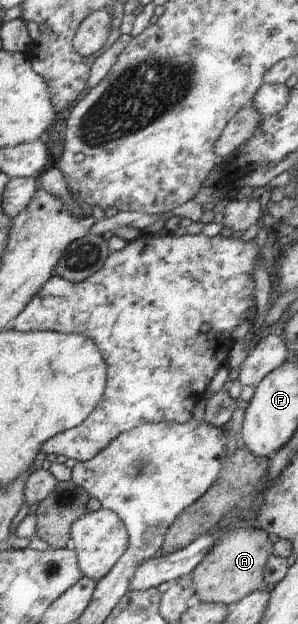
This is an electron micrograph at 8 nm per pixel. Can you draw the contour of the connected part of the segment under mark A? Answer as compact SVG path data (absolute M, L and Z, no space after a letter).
M242 527L226 533L210 549L210 552L200 561L192 572L192 589L196 599L205 603L233 604L240 602L254 591L264 589L265 568L274 552L274 543L264 529Z

